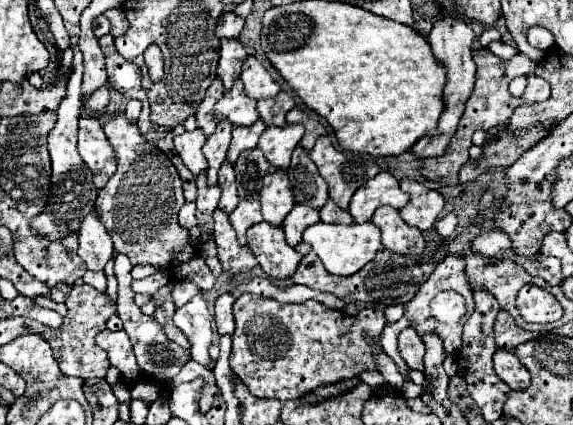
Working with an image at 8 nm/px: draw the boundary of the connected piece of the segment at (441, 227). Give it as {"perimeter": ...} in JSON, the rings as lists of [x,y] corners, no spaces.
{"perimeter":[[[448,213],[448,215],[444,215],[444,217],[436,223],[436,231],[438,231],[442,237],[450,237],[450,235],[454,235],[458,223],[460,223],[458,215],[456,215],[456,213]]]}

